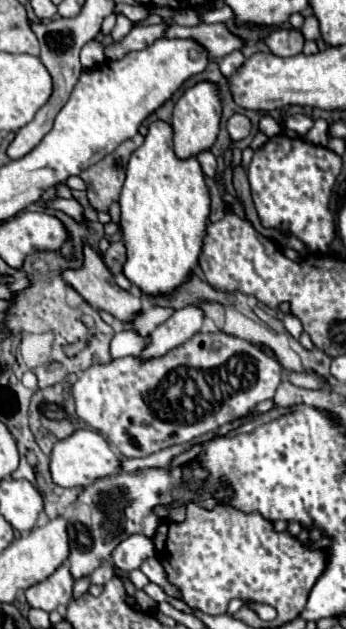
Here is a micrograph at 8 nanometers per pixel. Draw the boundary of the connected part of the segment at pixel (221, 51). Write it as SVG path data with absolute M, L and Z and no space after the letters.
M176 23L170 25L170 29L166 31L166 37L190 37L196 39L198 43L206 45L208 53L216 59L226 57L232 51L238 51L246 45L246 41L238 35L234 35L224 23L200 23L196 27L180 27Z

